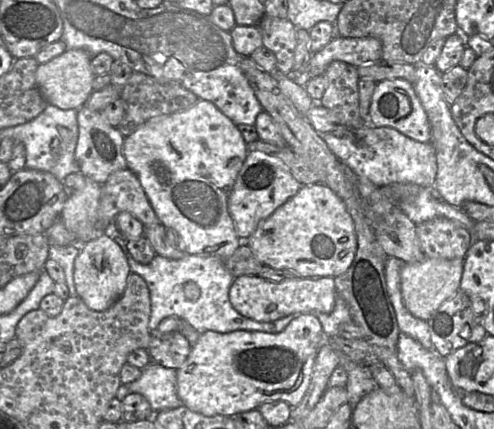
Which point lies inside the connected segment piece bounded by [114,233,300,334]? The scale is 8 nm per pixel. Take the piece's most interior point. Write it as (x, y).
(212, 311)

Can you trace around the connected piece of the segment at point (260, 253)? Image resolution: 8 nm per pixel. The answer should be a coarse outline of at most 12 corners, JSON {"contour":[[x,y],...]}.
{"contour":[[324,184],[299,191],[244,242],[266,266],[337,277],[354,222]]}

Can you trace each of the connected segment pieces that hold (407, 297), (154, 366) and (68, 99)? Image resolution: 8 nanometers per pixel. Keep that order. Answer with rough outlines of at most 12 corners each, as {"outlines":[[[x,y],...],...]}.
{"outlines":[[[426,257],[400,272],[407,310],[427,321],[460,289],[464,259]],[[150,361],[124,385],[154,413],[184,406],[177,371]],[[67,49],[36,70],[48,104],[84,106],[94,91],[92,56]]]}

